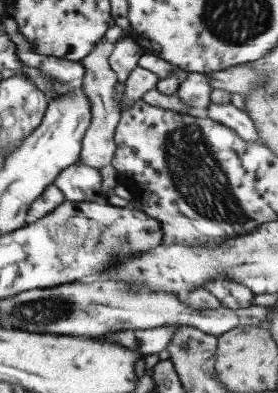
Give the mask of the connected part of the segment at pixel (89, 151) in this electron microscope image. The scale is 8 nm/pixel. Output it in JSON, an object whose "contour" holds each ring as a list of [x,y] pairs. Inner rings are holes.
{"contour":[[[105,38],[100,39],[95,48],[85,58],[81,60],[85,67],[85,74],[82,77],[81,85],[85,96],[91,102],[91,123],[85,131],[85,136],[82,140],[82,149],[80,152],[80,162],[90,168],[100,171],[105,166],[111,164],[117,144],[115,144],[114,134],[121,118],[121,111],[113,99],[115,94],[115,86],[117,85],[117,74],[110,67],[109,55],[115,49],[115,44],[111,44]]]}

